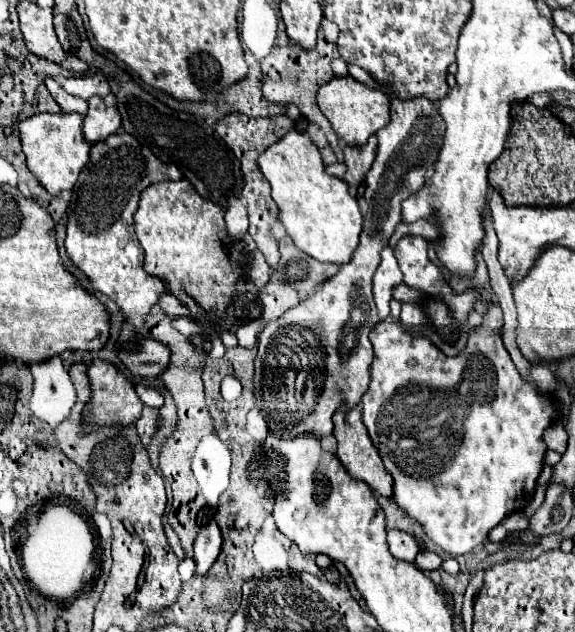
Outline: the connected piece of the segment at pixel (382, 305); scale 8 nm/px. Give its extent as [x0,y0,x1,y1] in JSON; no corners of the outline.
[373,252,403,320]

